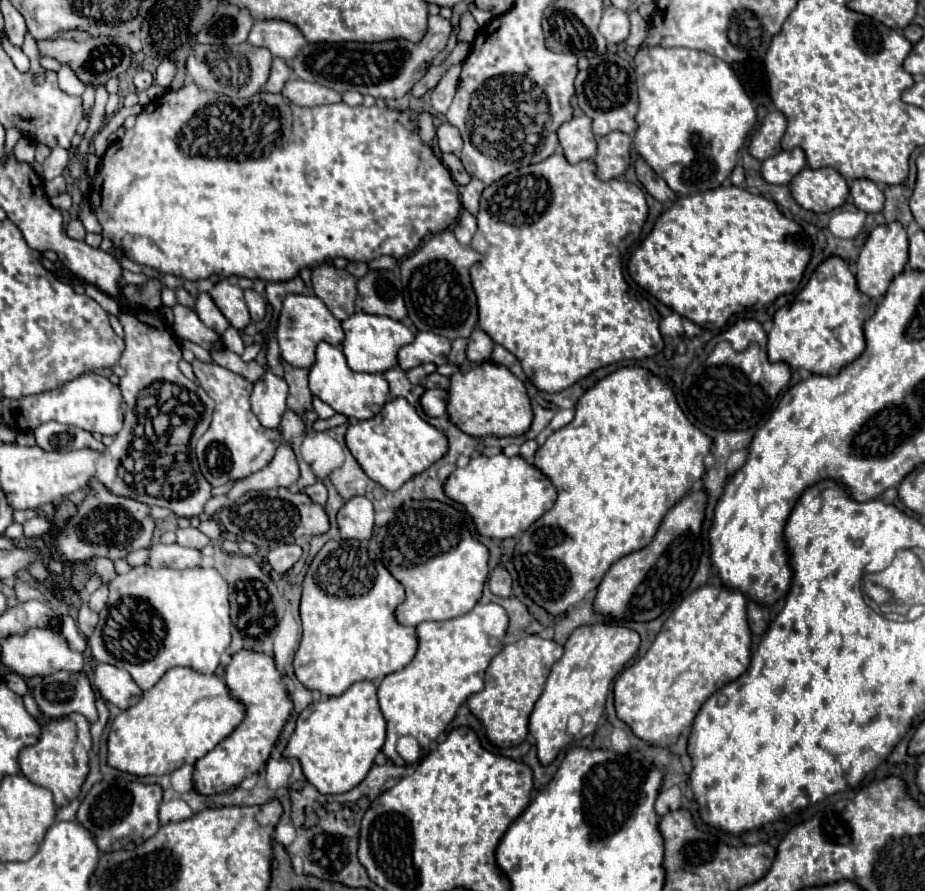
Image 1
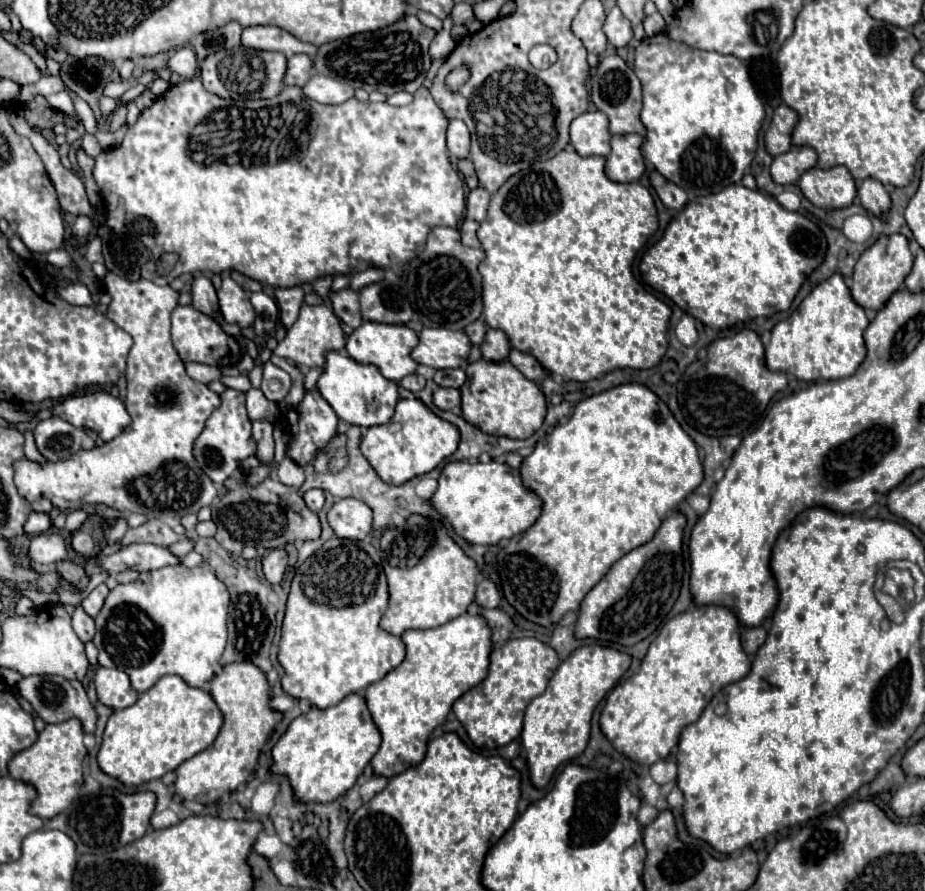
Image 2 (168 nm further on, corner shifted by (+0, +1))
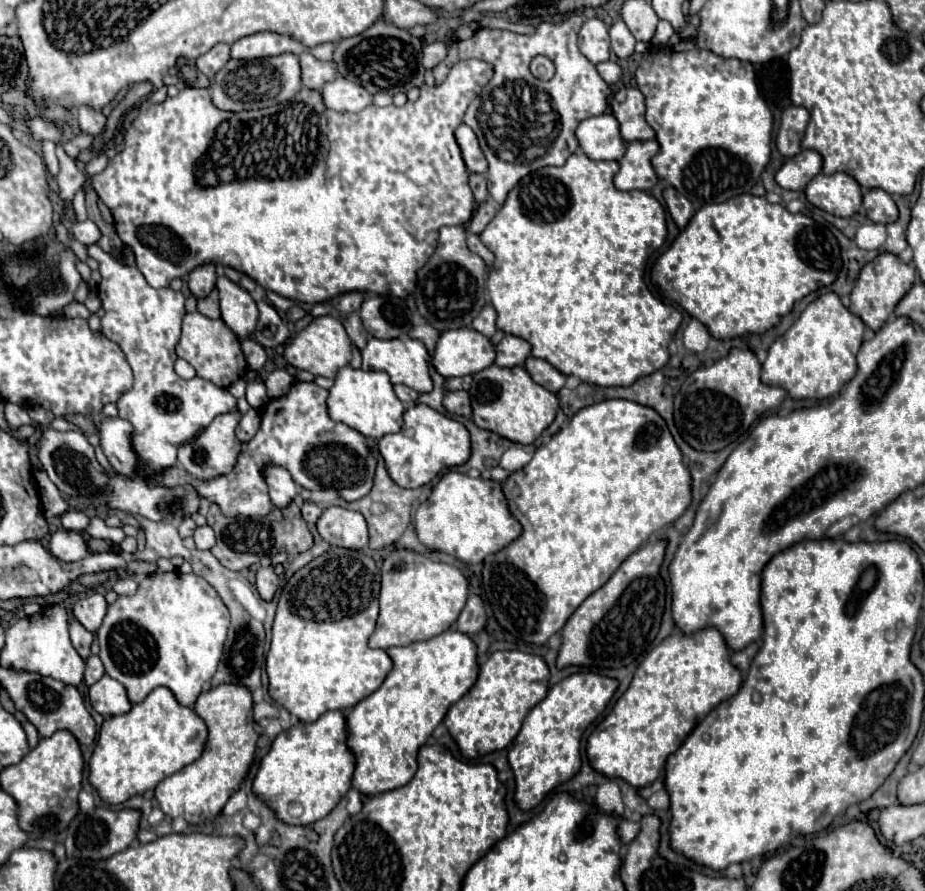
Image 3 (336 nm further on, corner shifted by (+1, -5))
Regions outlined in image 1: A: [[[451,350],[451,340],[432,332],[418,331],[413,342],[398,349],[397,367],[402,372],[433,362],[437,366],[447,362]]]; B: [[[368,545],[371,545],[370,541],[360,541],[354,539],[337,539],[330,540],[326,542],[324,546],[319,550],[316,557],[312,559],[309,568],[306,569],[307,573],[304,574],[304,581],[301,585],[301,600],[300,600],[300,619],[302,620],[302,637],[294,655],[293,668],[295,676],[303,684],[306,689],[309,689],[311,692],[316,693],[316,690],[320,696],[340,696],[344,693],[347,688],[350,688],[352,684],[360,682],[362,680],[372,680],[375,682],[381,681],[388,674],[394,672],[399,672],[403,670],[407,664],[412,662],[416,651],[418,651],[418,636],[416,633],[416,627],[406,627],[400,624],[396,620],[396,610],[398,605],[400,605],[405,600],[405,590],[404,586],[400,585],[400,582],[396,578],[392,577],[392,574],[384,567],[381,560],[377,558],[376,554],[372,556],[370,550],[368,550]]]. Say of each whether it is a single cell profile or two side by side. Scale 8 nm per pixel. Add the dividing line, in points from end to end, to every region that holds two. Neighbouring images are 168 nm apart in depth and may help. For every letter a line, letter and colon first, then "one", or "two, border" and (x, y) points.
A: one
B: one

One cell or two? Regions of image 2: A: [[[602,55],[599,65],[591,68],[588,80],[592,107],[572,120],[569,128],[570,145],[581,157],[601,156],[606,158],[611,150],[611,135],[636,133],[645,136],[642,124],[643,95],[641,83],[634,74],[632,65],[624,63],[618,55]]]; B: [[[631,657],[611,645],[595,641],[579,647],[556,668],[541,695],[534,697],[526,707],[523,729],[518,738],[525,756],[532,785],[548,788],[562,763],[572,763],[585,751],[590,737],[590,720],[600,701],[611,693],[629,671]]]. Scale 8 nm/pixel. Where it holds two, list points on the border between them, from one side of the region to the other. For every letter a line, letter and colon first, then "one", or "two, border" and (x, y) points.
A: two, border (593, 108), (598, 109), (607, 117), (608, 129), (611, 134)
B: one

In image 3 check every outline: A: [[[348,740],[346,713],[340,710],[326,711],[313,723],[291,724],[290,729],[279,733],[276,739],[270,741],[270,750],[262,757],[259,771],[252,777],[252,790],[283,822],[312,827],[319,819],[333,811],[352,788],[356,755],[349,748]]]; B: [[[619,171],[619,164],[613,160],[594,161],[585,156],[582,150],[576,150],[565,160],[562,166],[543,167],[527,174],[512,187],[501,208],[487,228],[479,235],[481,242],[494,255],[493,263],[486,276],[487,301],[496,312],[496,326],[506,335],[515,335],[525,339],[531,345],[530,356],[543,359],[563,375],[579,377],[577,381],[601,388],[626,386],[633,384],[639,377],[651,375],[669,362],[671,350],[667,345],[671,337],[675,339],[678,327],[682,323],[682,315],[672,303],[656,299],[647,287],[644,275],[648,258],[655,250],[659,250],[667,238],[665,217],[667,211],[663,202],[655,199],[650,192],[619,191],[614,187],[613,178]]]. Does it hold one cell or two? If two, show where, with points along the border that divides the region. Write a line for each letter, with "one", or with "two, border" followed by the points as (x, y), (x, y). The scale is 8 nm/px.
A: one
B: one

